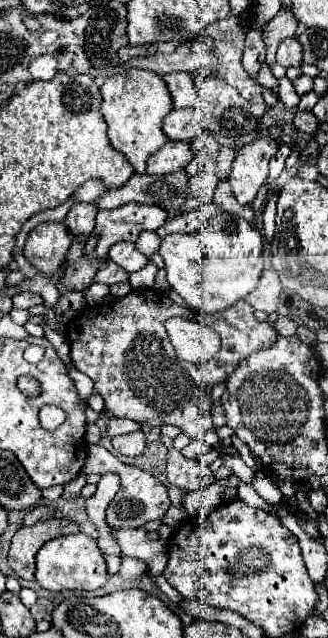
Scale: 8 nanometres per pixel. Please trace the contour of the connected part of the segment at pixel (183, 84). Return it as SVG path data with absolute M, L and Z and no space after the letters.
M185 71L167 73L163 77L163 81L167 83L167 87L173 95L173 107L175 109L193 107L195 101L199 99L199 87L197 87L195 79L191 77L191 73L185 73Z

